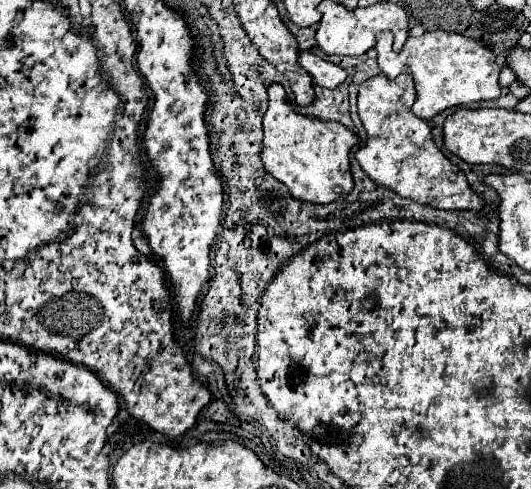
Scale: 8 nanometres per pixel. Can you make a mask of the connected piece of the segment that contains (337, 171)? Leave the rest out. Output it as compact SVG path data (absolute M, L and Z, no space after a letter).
M282 85L268 87L270 105L264 115L264 151L262 161L266 171L288 187L294 199L308 203L332 203L346 197L354 189L350 173L350 149L358 137L340 123L316 121L292 109Z

